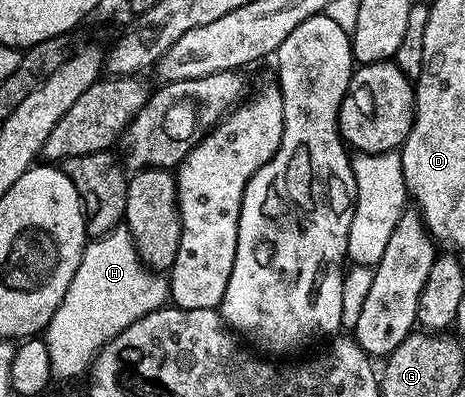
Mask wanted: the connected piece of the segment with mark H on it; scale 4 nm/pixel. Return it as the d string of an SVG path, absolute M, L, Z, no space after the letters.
M118 225L114 231L86 242L79 269L75 269L59 309L43 332L54 376L58 380L84 376L105 344L136 319L166 306L169 298L168 278L142 263L128 227Z

